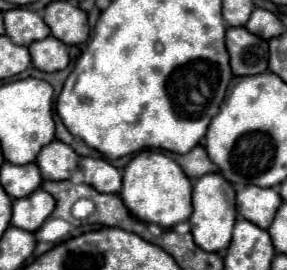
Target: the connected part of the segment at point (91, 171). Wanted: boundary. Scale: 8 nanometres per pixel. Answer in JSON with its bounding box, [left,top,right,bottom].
[80,158,122,194]

